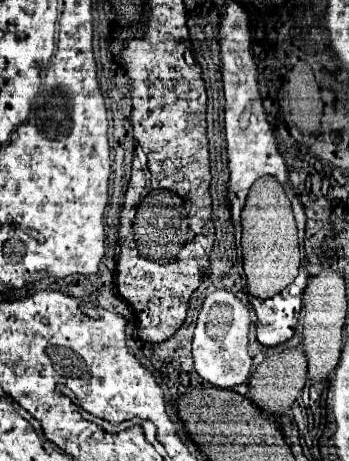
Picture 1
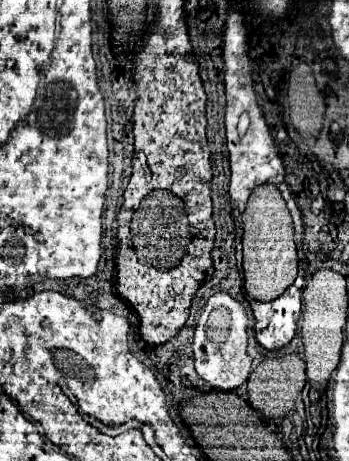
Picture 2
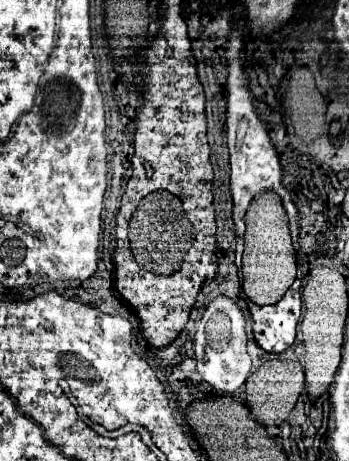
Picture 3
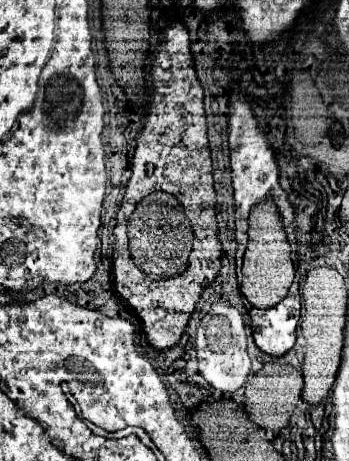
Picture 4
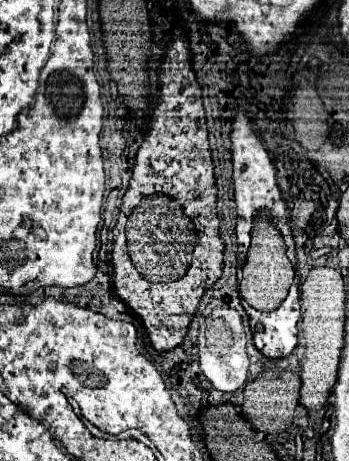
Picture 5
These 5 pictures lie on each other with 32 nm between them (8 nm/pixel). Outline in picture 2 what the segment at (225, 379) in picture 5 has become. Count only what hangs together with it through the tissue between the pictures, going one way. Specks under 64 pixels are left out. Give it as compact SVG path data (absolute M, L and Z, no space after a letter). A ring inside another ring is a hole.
M226 292L214 294L200 316L200 322L194 330L194 360L196 360L196 372L216 390L232 392L240 384L244 384L250 376L250 356L246 352L246 326L248 316L244 306L234 300Z

